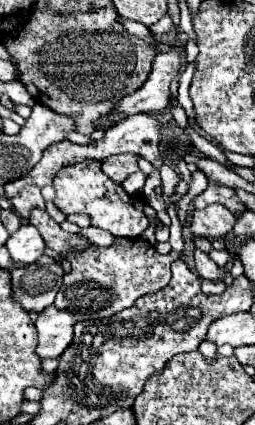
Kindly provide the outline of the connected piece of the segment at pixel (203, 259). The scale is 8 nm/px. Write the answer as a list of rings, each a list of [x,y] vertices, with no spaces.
[[[195,250],[195,266],[197,266],[197,274],[205,280],[225,280],[225,270],[221,270],[205,252]]]

